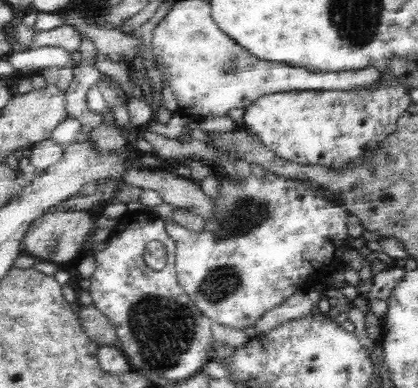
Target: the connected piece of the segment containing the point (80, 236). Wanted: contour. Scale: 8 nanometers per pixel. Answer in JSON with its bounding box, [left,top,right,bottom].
[22,208,95,268]

